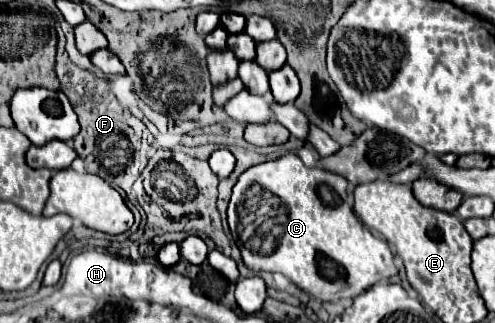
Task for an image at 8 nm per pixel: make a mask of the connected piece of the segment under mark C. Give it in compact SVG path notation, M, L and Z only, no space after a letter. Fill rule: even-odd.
M295 153L249 167L233 187L227 217L249 269L283 273L321 301L361 295L373 283L397 275L389 245L367 231L347 203L347 179L321 167L305 167Z

